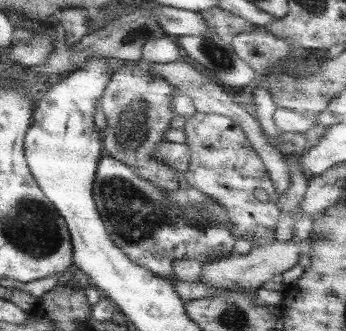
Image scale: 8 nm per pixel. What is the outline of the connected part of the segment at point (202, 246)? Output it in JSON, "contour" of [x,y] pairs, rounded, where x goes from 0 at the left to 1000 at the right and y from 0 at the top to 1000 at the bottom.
{"contour":[[[306,465],[286,492],[272,553],[272,592],[292,653],[301,656],[312,698],[335,737],[396,798],[416,801],[431,819],[483,849],[506,852],[500,804],[535,776],[546,785],[572,785],[587,804],[624,779],[676,767],[685,713],[671,692],[676,677],[665,647],[621,601],[592,586],[581,592],[578,574],[564,565],[529,559],[509,577],[465,574],[416,541],[382,502]]]}

